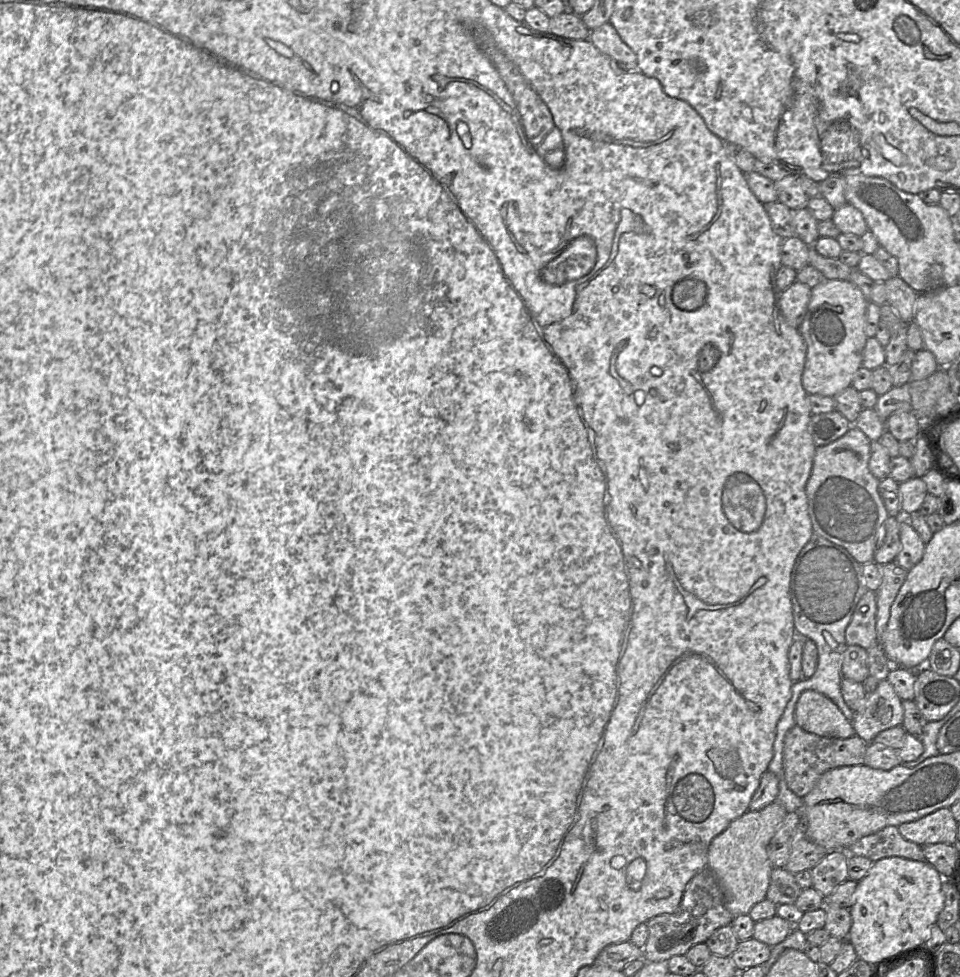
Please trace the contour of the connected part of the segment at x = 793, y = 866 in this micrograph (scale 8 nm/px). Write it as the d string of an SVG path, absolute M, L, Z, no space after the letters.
M800 821L792 835L790 855L785 869L794 875L803 870L812 870L827 853L825 848L807 837L805 824Z

